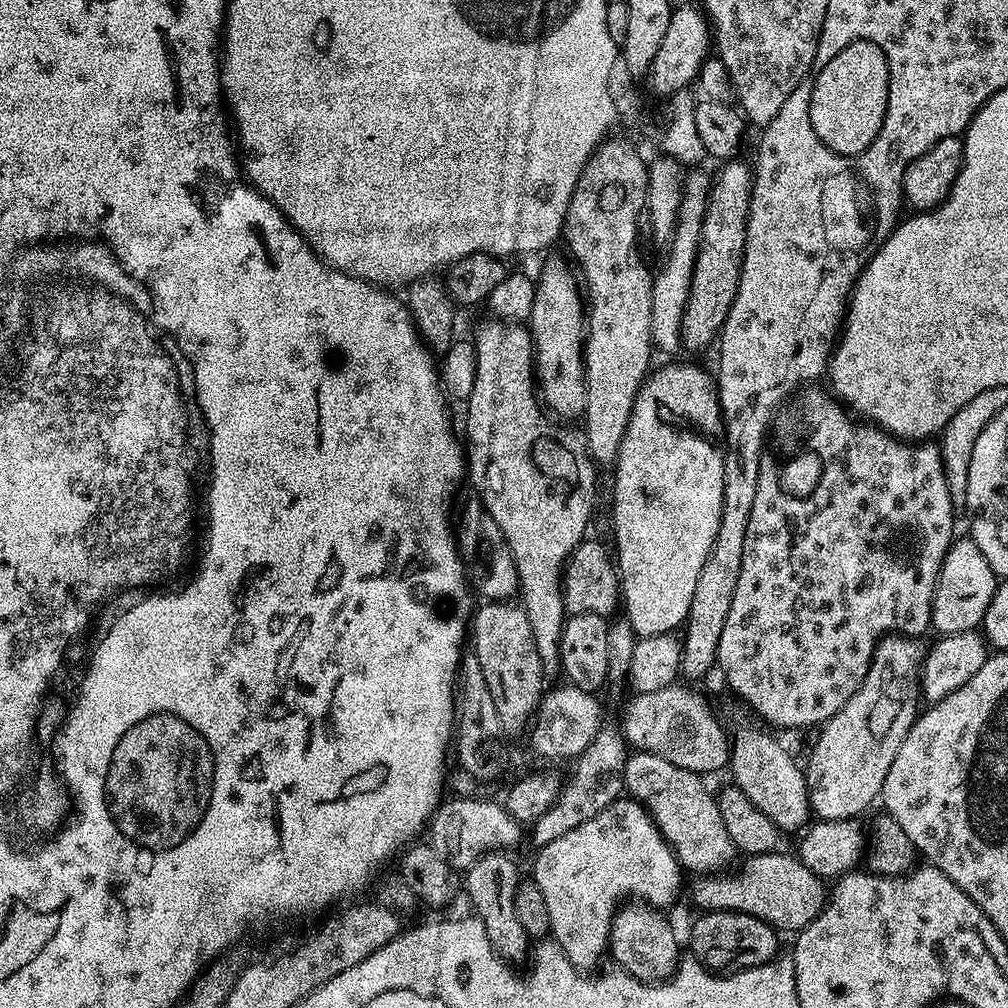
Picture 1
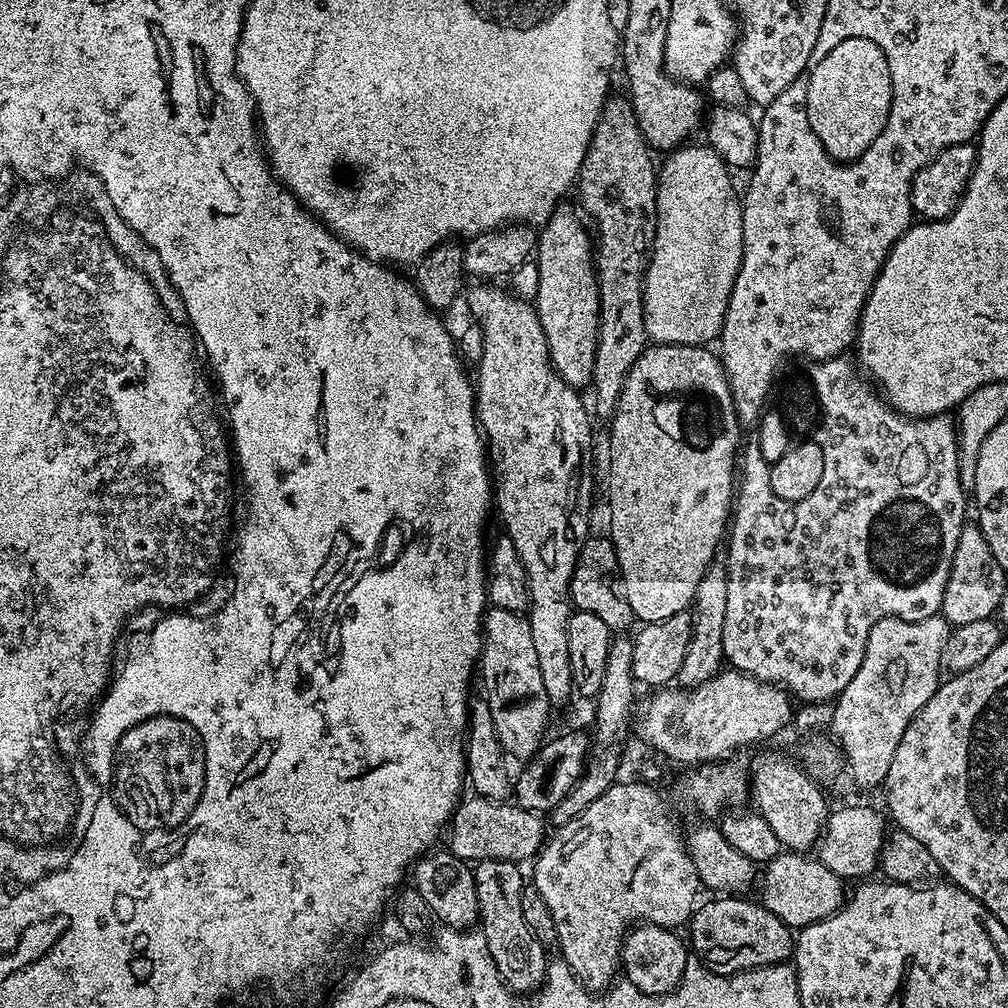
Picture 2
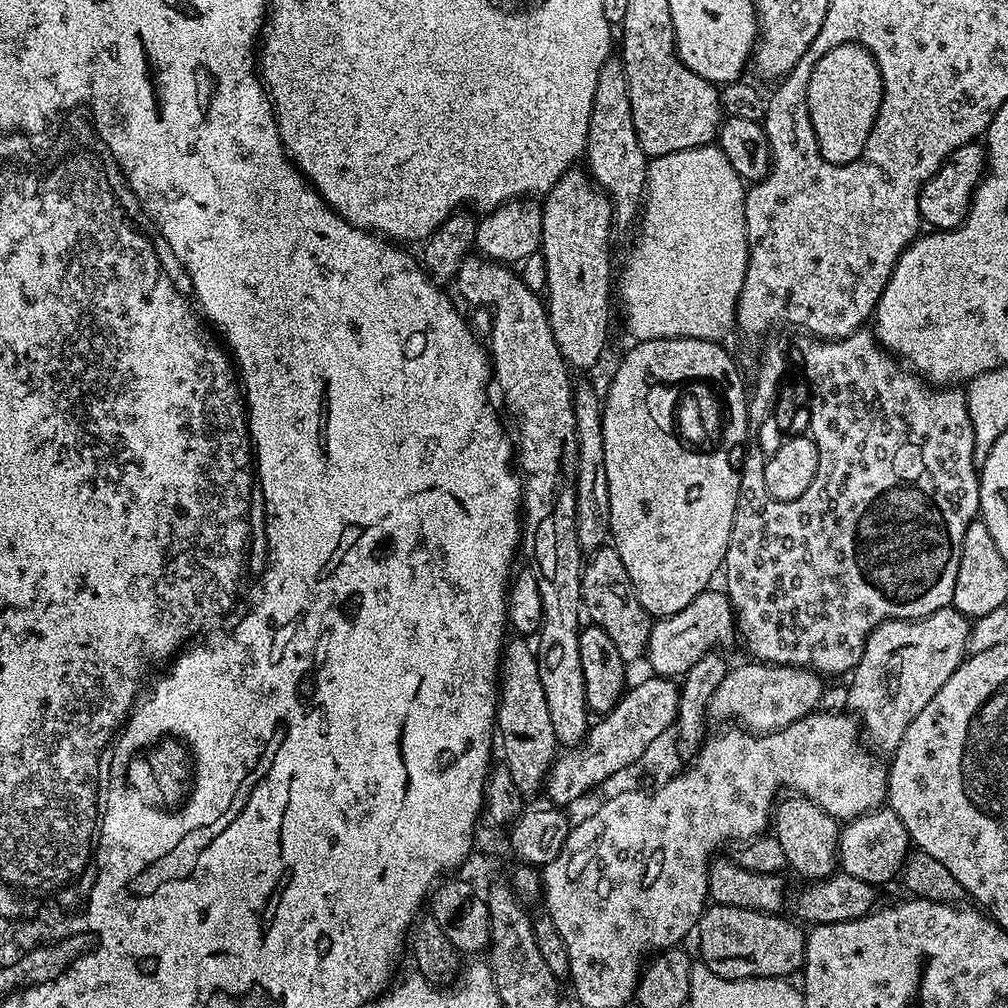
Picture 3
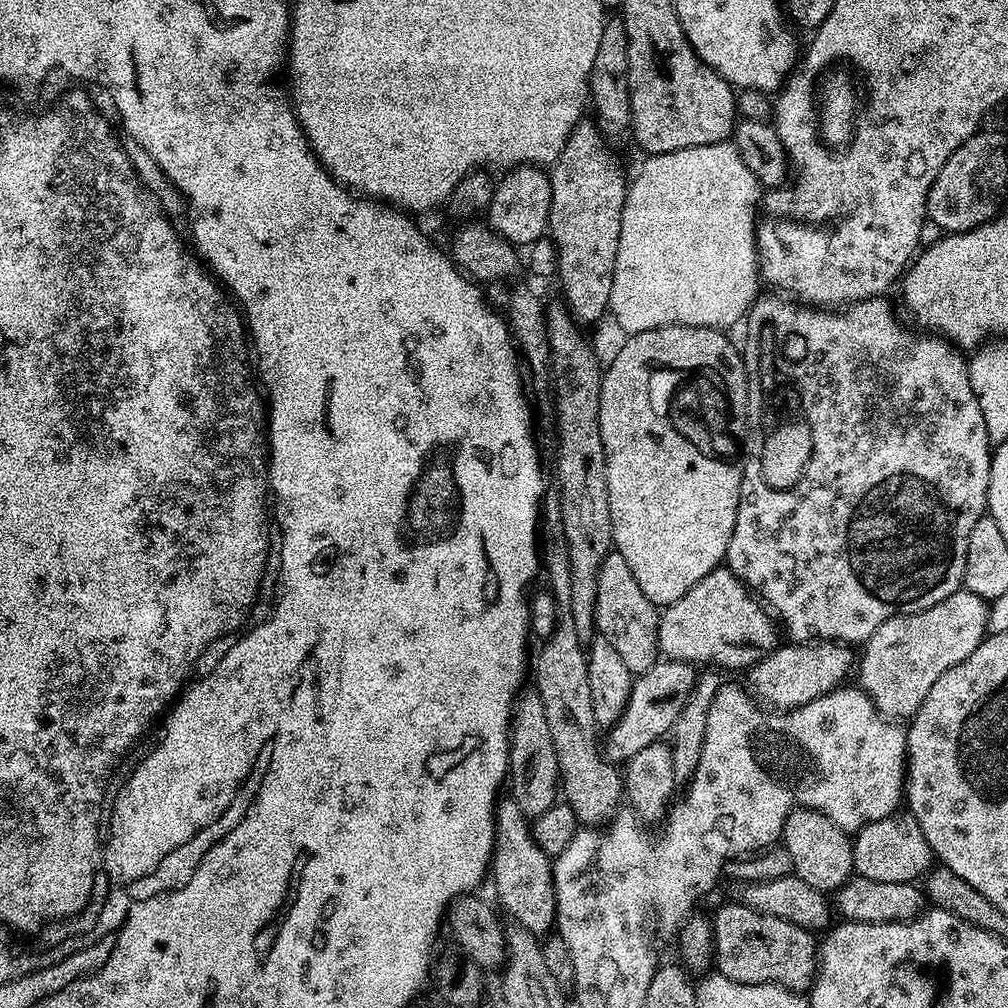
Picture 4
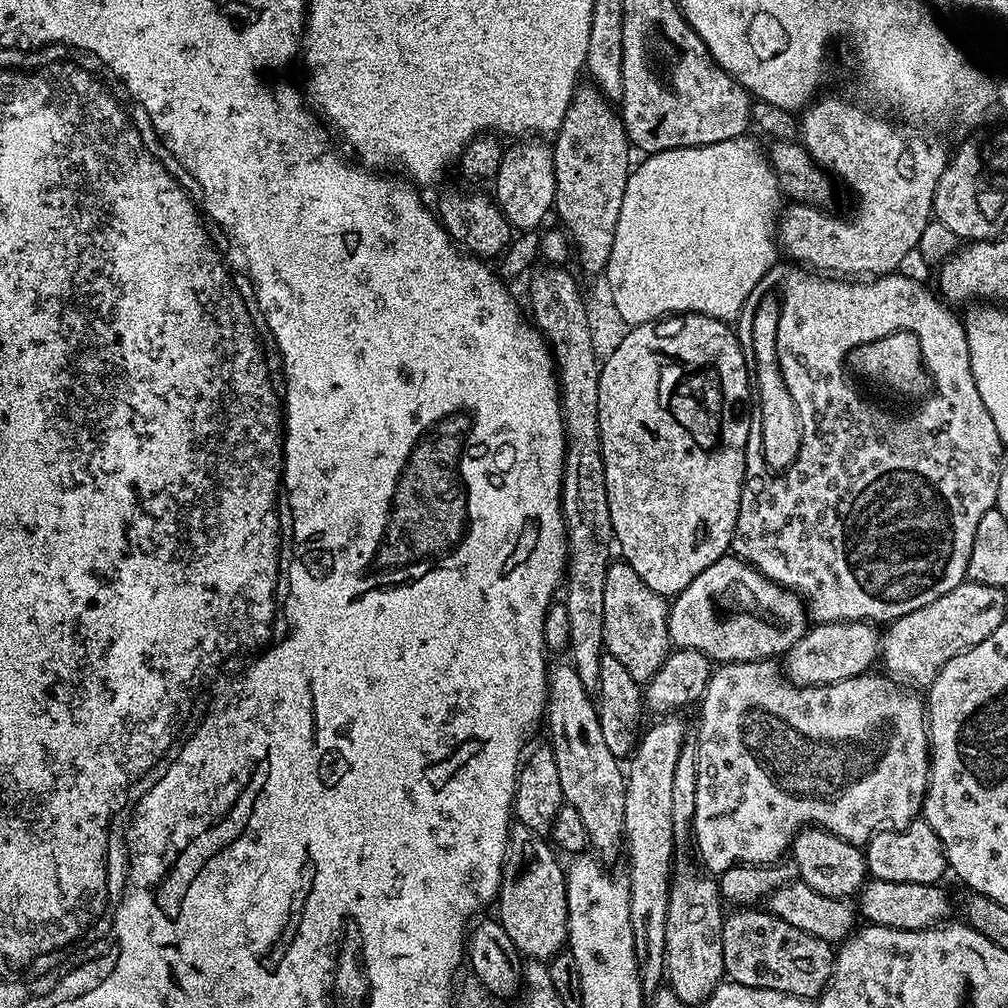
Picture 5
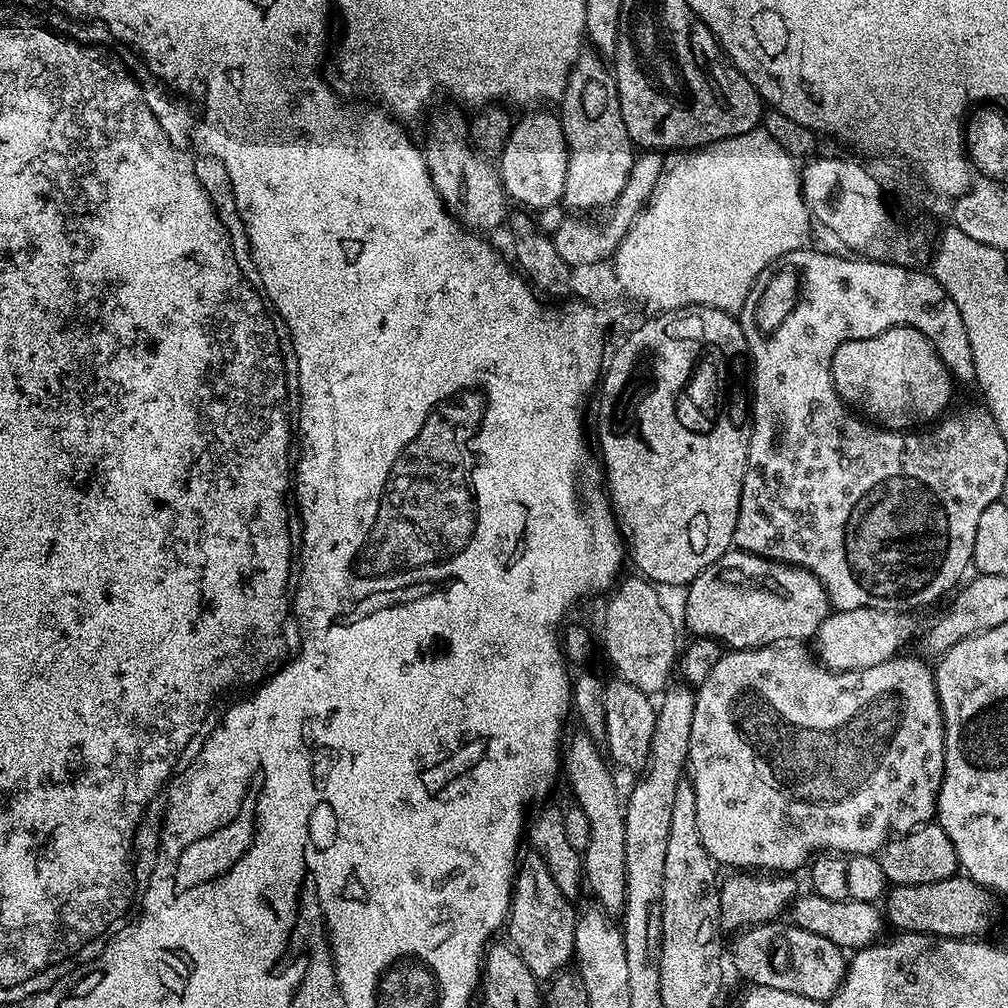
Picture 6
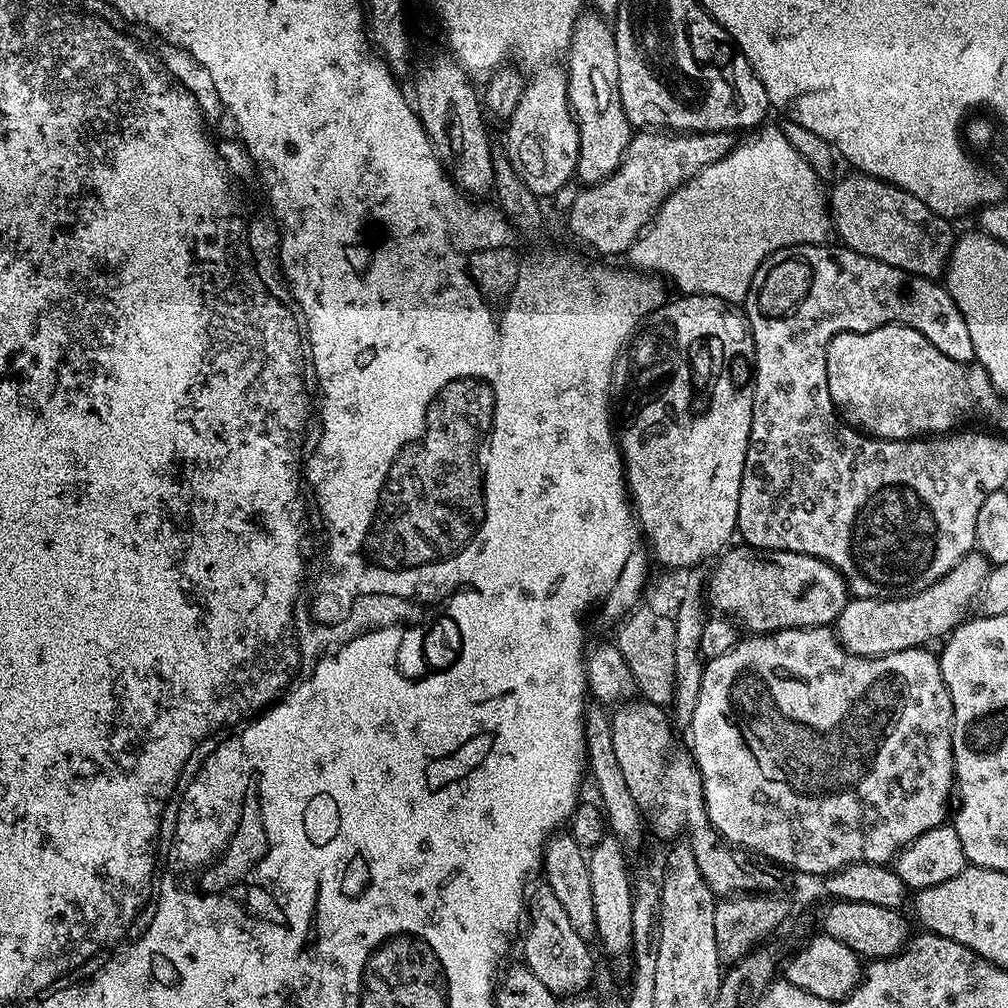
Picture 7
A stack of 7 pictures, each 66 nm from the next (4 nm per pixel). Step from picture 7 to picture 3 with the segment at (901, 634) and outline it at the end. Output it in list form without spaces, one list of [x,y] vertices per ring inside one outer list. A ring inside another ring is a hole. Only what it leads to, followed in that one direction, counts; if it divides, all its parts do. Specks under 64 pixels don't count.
[[[747,662],[729,667],[722,686],[714,690],[711,715],[737,716],[739,723],[753,734],[776,732],[796,720],[809,716],[821,707],[825,677],[821,673],[795,664]]]

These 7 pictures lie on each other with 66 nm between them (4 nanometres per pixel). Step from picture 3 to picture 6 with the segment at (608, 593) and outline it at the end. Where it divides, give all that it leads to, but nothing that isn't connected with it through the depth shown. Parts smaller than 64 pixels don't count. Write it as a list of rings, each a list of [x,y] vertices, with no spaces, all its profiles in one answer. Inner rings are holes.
[[[639,574],[631,575],[628,577],[625,575],[615,585],[616,593],[608,600],[608,609],[604,612],[604,652],[608,655],[609,662],[616,667],[615,675],[619,679],[630,682],[630,686],[638,686],[638,690],[656,694],[669,687],[670,681],[673,679],[673,677],[671,678],[672,672],[674,676],[674,669],[678,664],[676,624],[672,621],[671,614],[664,609],[659,594],[656,593],[659,592],[657,585]]]

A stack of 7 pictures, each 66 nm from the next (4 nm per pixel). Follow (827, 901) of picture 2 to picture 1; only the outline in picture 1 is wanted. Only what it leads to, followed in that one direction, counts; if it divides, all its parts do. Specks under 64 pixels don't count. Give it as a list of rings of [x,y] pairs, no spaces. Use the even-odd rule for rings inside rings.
[[[783,850],[748,856],[737,872],[704,874],[692,884],[692,900],[700,910],[709,912],[741,912],[762,918],[781,933],[798,934],[814,918],[818,918],[826,903],[826,884],[821,877],[808,869],[795,855],[787,856]]]

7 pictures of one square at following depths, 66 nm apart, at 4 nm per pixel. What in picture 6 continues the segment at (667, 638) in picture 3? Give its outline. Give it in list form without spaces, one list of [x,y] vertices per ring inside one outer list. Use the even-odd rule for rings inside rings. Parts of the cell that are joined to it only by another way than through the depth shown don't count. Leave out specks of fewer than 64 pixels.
[[[739,550],[723,552],[692,579],[686,592],[684,620],[691,635],[719,640],[728,650],[811,641],[830,611],[826,590],[814,574]]]

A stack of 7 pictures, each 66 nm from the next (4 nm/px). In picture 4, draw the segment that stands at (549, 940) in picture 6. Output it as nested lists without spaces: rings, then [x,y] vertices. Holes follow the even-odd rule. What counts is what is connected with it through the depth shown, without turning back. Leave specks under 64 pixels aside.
[[[510,798],[497,799],[496,844],[492,847],[490,880],[492,876],[496,883],[496,892],[500,895],[499,907],[505,913],[508,911],[515,923],[539,938],[551,933],[556,922],[553,863],[553,857],[548,856],[535,840],[529,817],[518,810],[518,802]]]

